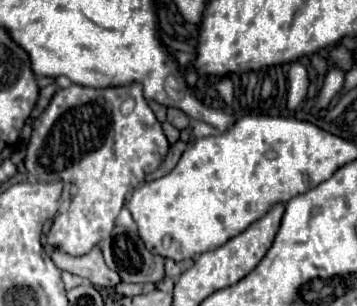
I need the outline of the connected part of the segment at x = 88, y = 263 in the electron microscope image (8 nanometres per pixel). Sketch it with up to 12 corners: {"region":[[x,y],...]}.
{"region":[[94,246],[84,256],[54,250],[60,270],[82,276],[98,288],[114,288],[120,276]]}

